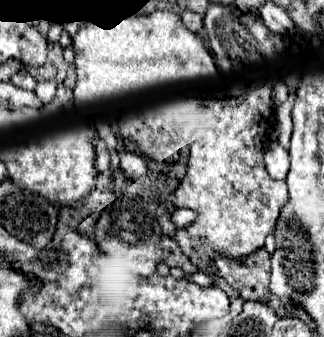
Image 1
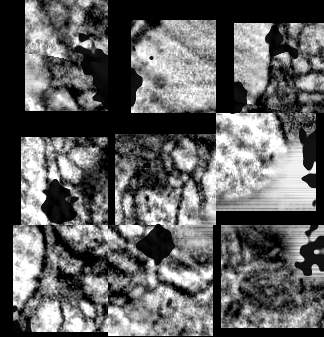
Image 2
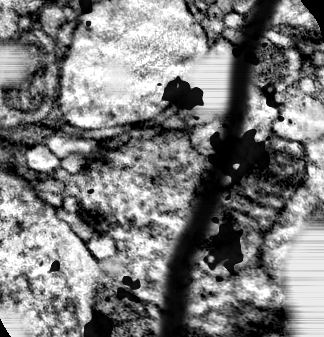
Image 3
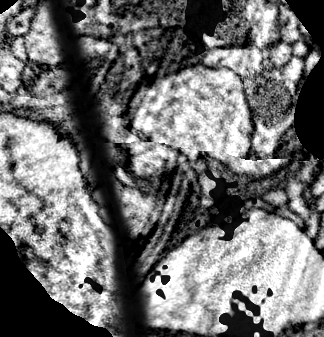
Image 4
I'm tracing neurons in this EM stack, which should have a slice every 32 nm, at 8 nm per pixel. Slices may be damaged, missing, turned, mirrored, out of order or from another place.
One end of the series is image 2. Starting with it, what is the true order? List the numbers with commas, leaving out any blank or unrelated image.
2, 4, 1, 3

